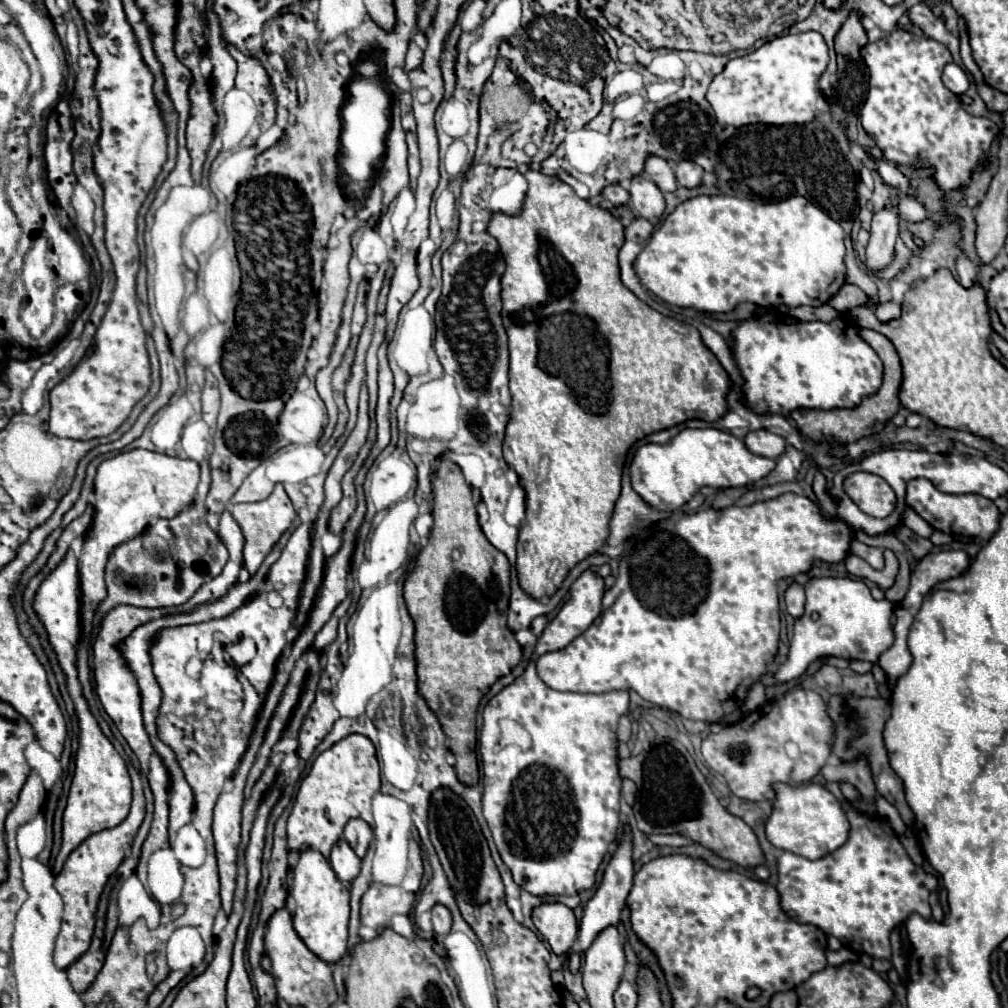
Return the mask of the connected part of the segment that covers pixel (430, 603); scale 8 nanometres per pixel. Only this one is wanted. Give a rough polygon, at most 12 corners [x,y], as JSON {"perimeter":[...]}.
{"perimeter":[[441,458],[405,580],[419,692],[463,784],[477,706],[521,662],[509,560]]}

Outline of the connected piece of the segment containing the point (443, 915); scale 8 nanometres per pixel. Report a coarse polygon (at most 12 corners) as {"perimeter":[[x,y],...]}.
{"perimeter":[[433,906],[433,930],[443,936],[451,932],[451,910]]}

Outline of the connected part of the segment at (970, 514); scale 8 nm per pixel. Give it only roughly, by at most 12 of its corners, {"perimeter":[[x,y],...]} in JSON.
{"perimeter":[[929,480],[907,484],[907,504],[935,530],[989,540],[999,510]]}

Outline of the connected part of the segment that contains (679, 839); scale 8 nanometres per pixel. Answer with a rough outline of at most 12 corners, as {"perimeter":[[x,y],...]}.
{"perimeter":[[651,834],[656,846],[685,846],[689,838],[681,834]]}

